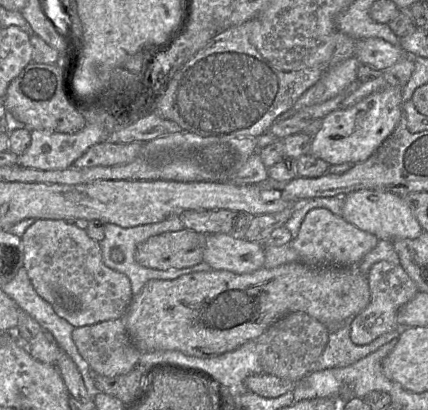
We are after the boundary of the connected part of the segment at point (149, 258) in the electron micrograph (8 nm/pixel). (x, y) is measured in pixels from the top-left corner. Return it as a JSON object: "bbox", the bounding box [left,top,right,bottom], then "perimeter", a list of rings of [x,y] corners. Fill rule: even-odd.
{"bbox":[136,228,206,270],"perimeter":[[[184,228],[148,238],[138,245],[136,262],[157,270],[182,269],[203,261],[206,235]]]}

